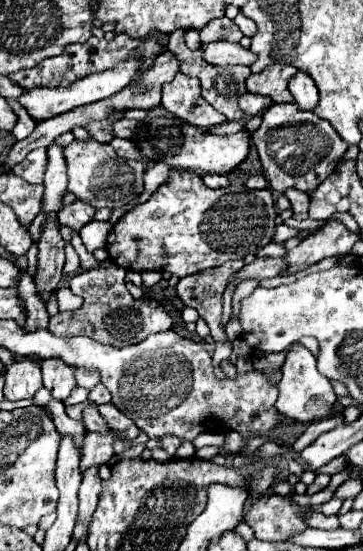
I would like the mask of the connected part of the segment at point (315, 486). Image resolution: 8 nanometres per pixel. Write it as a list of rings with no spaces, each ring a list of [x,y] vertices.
[[[319,473],[319,475],[315,477],[315,481],[307,487],[307,495],[311,495],[311,493],[317,493],[317,491],[325,489],[325,487],[329,485],[329,481],[331,481],[331,475],[327,475],[327,473]]]

